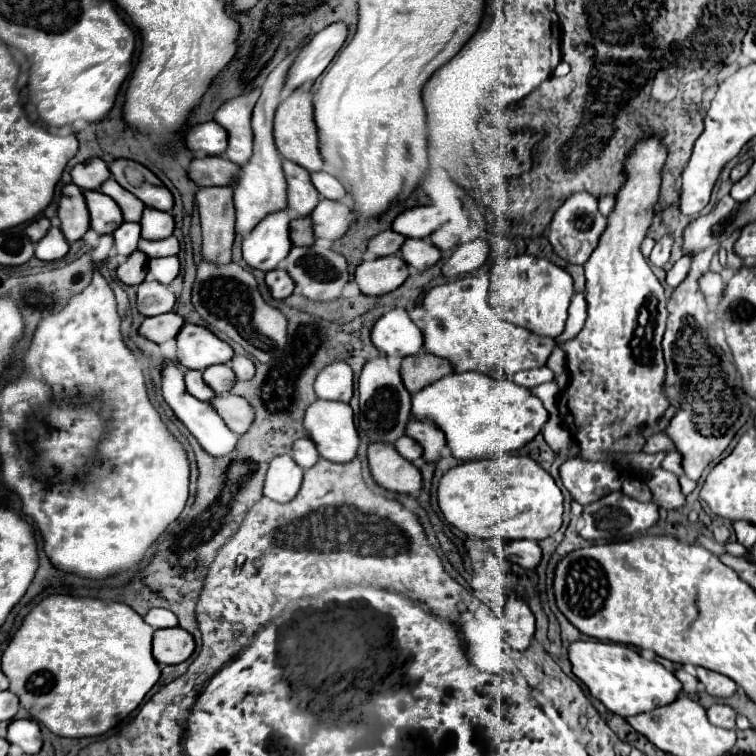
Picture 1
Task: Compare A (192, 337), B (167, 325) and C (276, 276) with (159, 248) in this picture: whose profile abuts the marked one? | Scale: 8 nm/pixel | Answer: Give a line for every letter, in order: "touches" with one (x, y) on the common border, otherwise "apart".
A: apart
B: apart
C: apart

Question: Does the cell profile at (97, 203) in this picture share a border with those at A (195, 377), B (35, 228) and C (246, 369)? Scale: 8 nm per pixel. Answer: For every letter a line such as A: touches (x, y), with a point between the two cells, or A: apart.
A: apart
B: apart
C: apart

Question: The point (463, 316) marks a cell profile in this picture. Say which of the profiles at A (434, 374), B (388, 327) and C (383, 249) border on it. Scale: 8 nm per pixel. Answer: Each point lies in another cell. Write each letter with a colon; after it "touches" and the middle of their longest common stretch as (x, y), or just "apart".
A: touches (443, 358)
B: touches (422, 338)
C: apart

